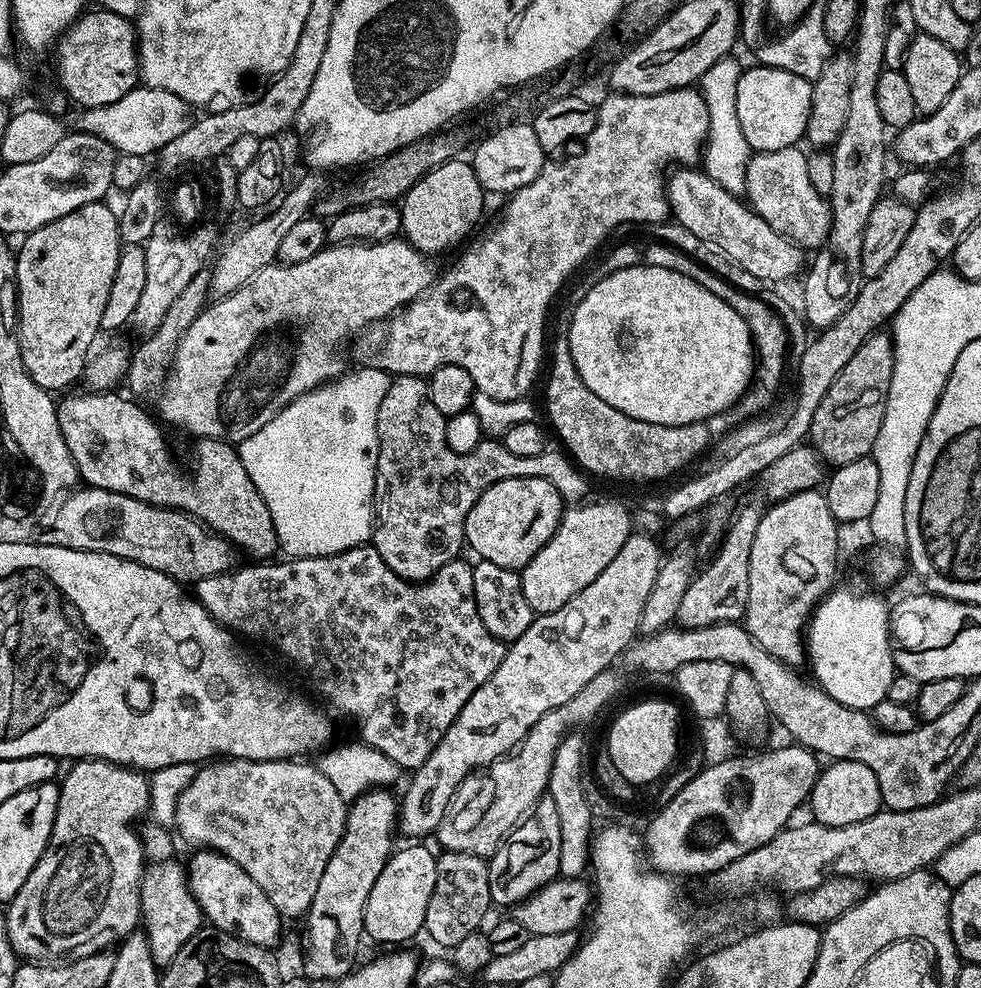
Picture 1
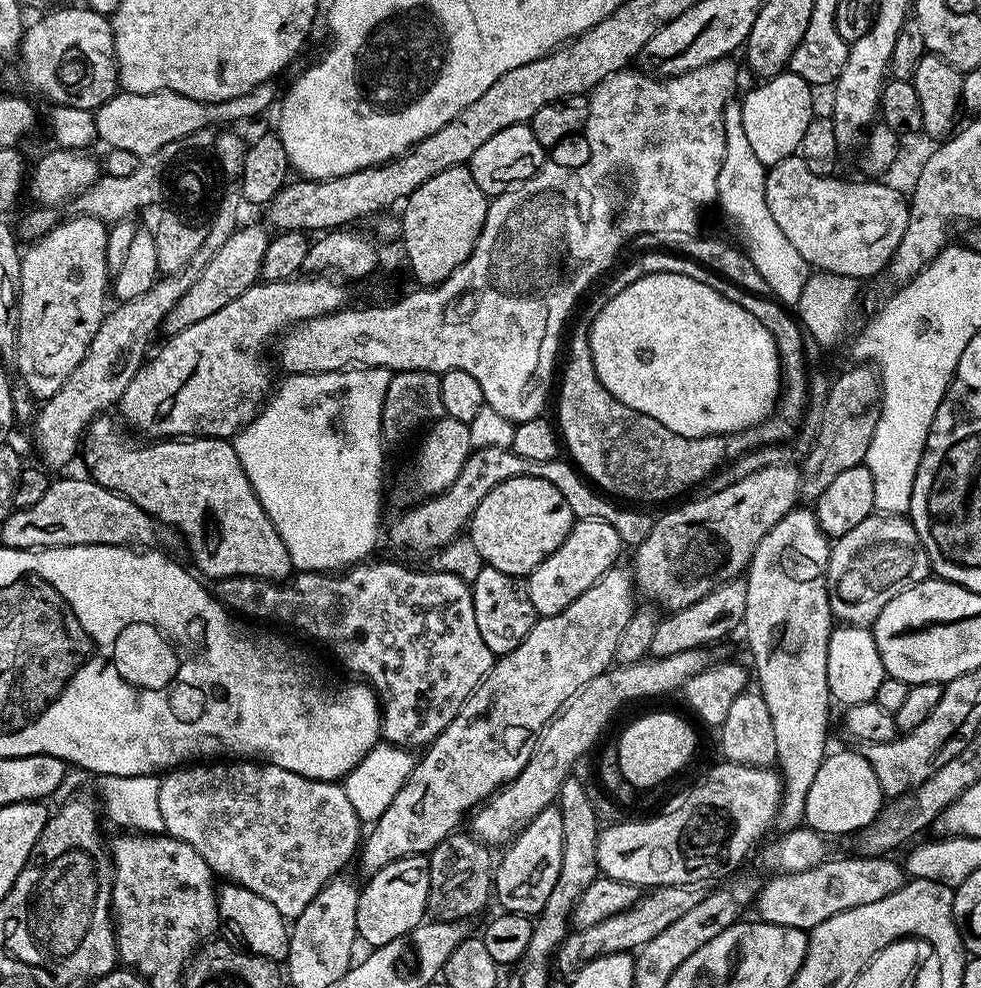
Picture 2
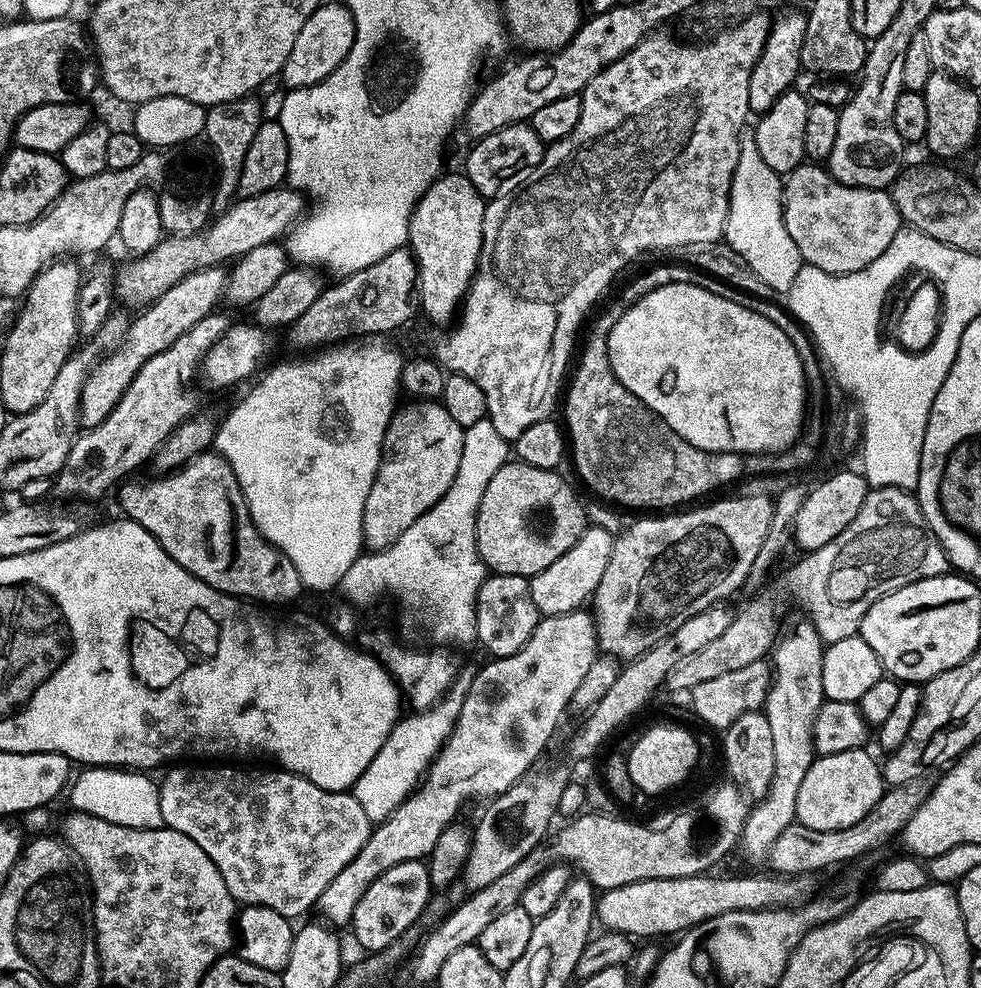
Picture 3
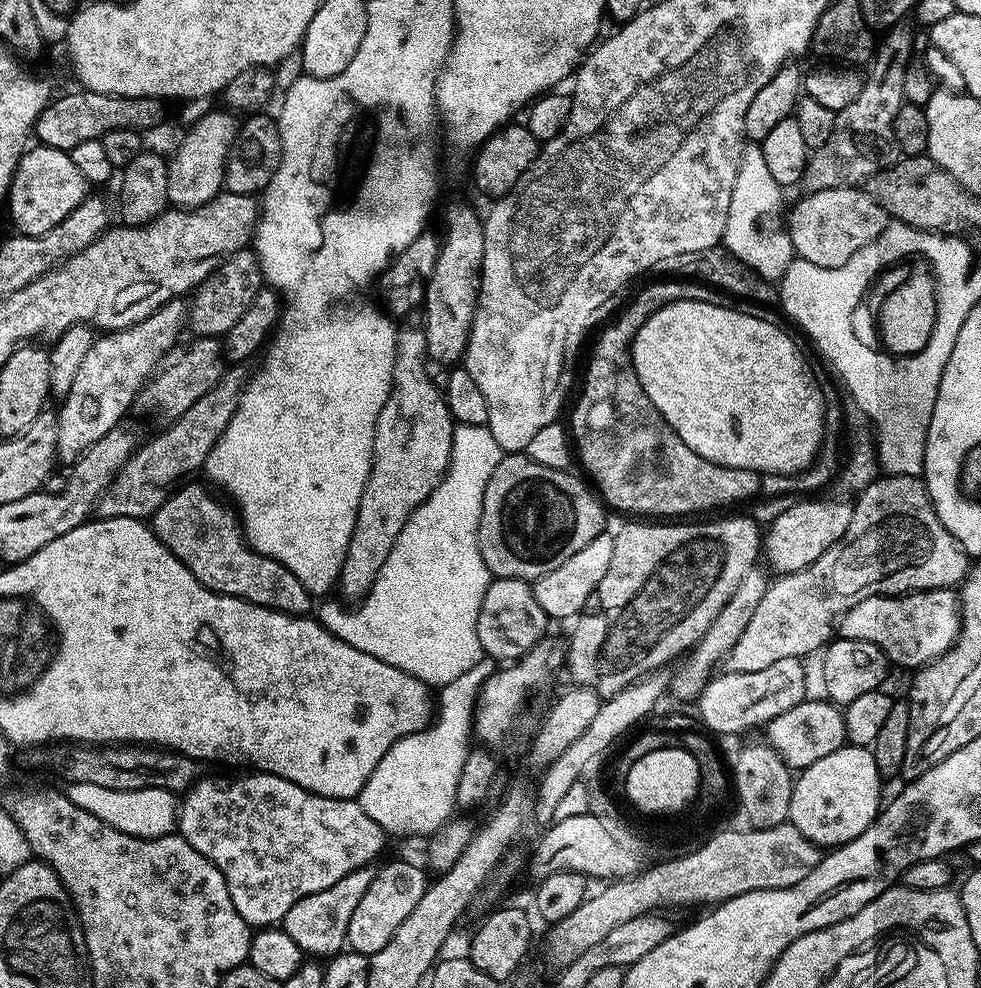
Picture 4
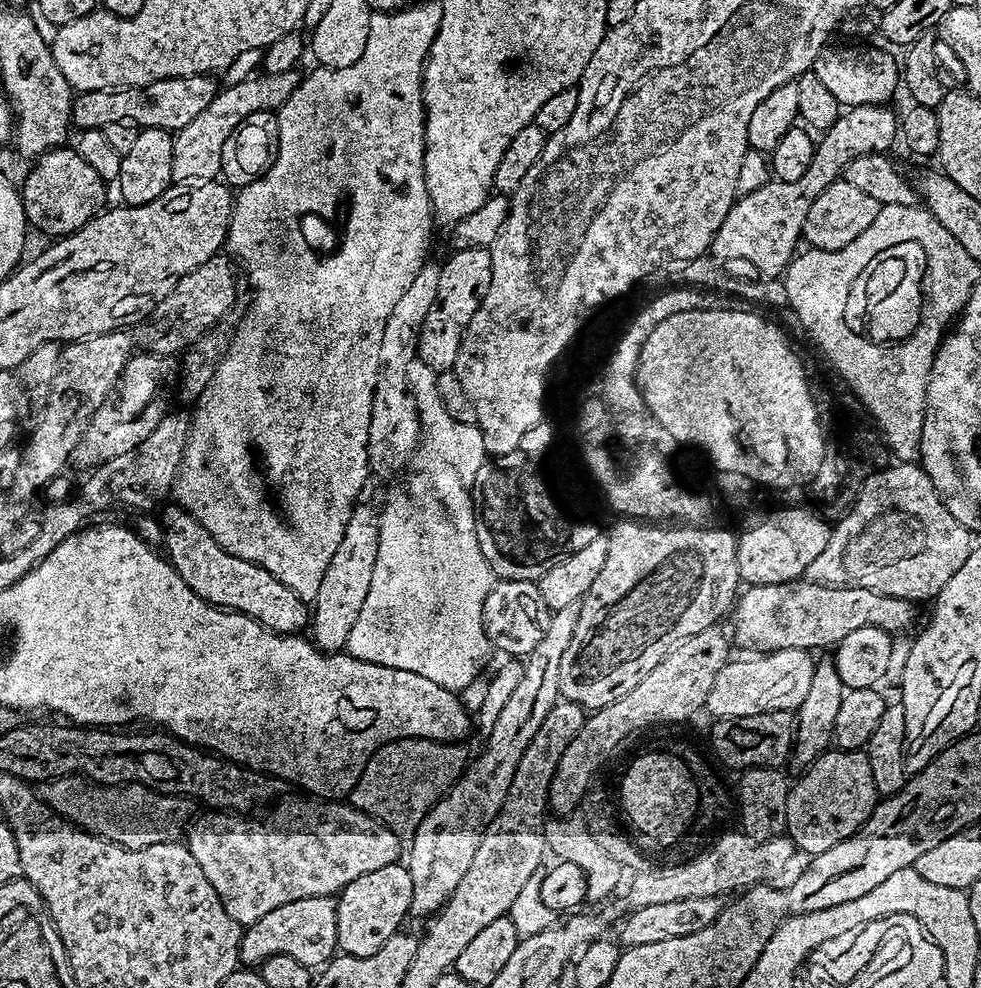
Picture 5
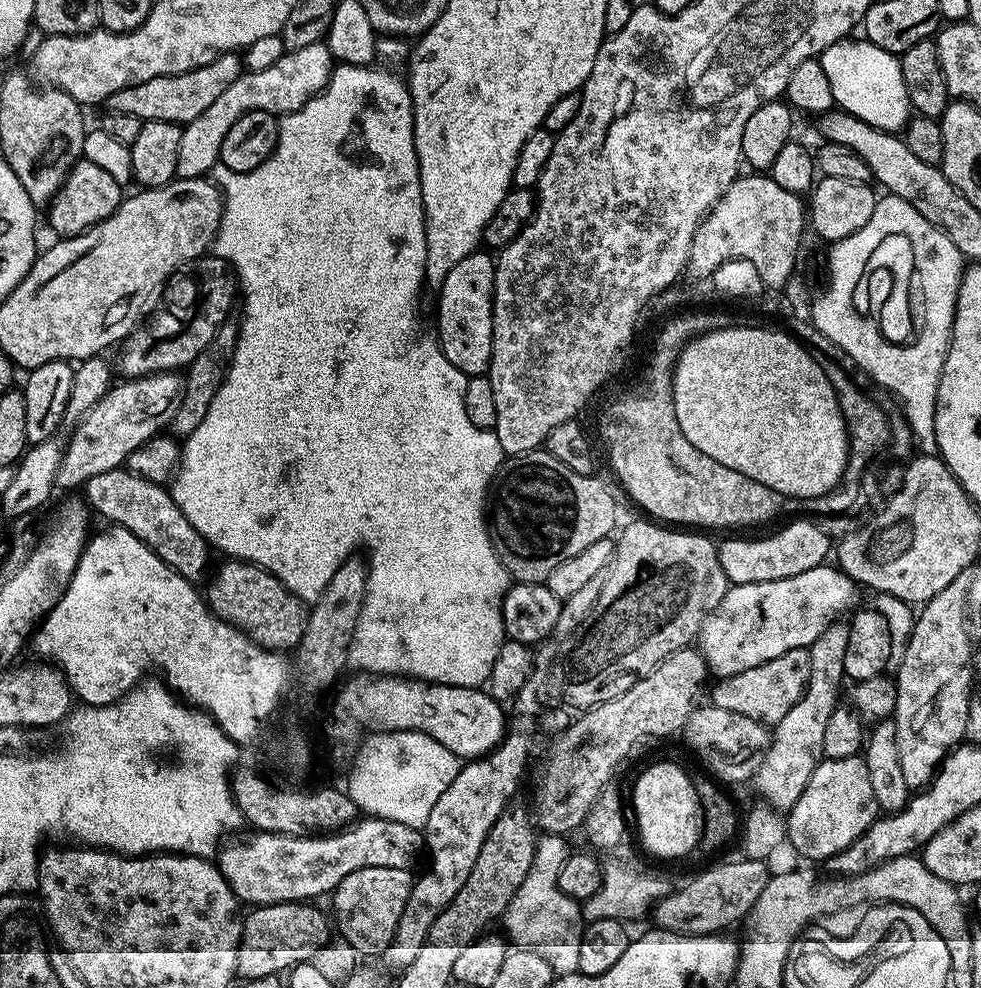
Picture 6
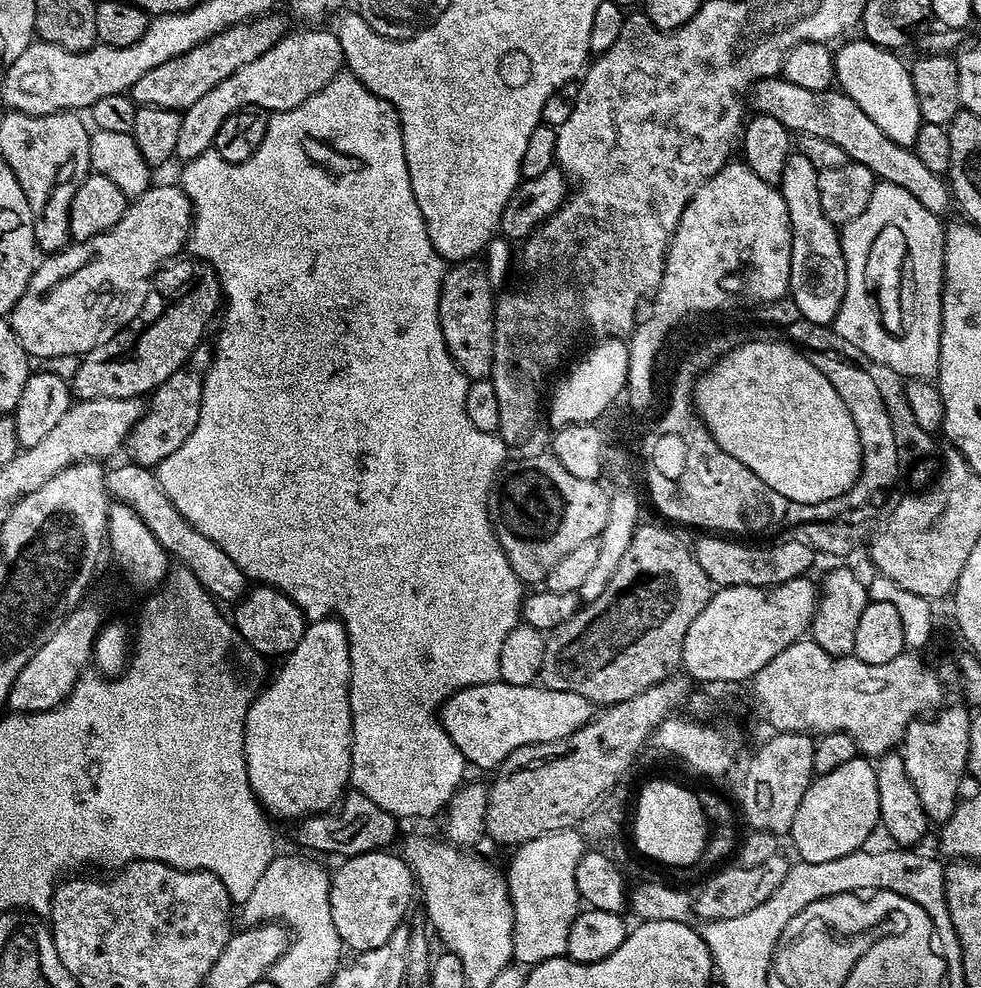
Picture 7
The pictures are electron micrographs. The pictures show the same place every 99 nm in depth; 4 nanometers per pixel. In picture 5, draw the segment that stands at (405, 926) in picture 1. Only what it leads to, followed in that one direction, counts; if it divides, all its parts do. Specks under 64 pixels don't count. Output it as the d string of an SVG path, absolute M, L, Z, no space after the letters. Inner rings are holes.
M403 863L382 866L382 870L370 870L362 878L354 878L339 893L336 903L338 914L338 948L345 956L366 958L378 954L394 933L401 931L404 919L409 919L414 898L414 878Z

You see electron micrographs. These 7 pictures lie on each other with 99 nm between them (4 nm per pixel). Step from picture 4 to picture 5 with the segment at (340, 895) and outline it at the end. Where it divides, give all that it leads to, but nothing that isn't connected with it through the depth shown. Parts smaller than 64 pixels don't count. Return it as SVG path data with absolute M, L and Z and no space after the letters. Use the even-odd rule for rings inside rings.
M315 896L298 898L298 902L286 902L286 906L270 910L266 918L258 918L258 922L243 929L240 937L240 964L259 966L271 956L286 954L290 958L298 958L298 962L313 970L327 965L338 952L336 903L331 896Z

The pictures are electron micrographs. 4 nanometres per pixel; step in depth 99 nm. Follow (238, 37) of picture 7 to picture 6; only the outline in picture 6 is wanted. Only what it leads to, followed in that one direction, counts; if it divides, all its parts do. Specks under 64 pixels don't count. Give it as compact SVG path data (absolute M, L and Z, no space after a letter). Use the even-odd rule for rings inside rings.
M225 52L217 55L213 64L204 62L182 74L159 76L138 86L126 86L126 90L118 90L106 101L107 107L122 114L134 114L134 118L141 122L165 120L183 126L198 118L198 114L202 114L202 110L206 110L206 106L210 106L210 102L214 102L214 98L218 98L226 86L240 77L242 67L238 57L236 52Z

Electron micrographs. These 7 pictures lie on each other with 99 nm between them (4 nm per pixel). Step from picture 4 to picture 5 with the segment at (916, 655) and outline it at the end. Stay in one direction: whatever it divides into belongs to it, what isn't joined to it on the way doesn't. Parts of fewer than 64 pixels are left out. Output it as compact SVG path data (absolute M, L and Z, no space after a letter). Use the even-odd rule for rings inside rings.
M801 578L790 584L754 584L745 587L739 593L738 599L734 605L734 616L736 612L736 636L734 632L734 640L741 644L744 648L752 648L748 650L755 650L760 654L767 654L769 652L777 652L783 648L803 648L811 650L811 648L828 648L840 643L842 638L846 638L846 634L854 634L854 630L862 630L866 627L881 628L883 632L889 634L897 634L896 632L904 632L912 624L912 619L915 618L916 612L914 609L913 601L900 600L897 596L884 596L880 592L874 590L866 590L865 588L834 588L826 584L817 584L807 578Z

